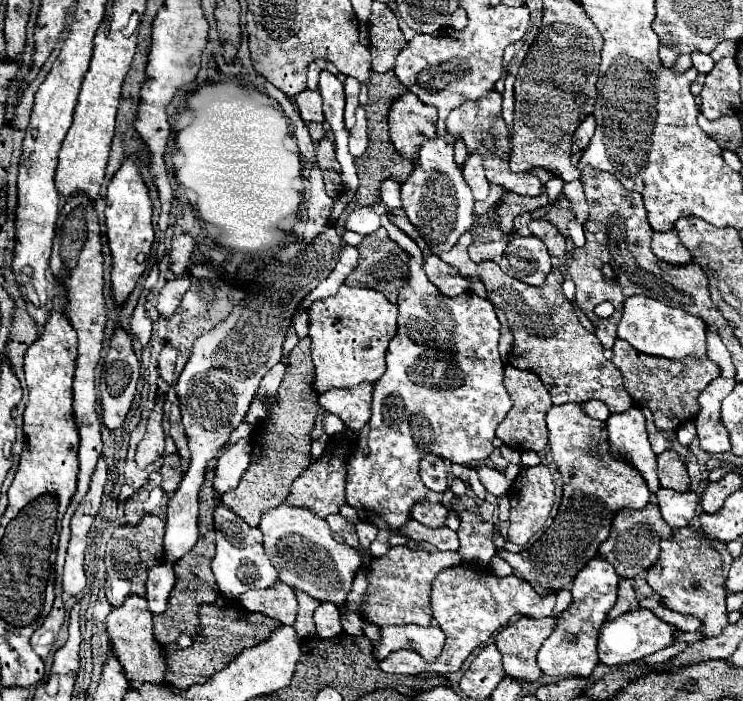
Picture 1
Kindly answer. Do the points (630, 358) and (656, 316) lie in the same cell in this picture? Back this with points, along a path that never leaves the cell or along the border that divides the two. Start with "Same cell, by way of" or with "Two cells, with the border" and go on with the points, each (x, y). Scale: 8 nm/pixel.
Two cells, with the border (618, 339), (629, 342), (635, 350), (643, 352), (643, 354), (659, 356), (660, 358), (680, 360), (686, 357), (702, 358), (706, 355)

